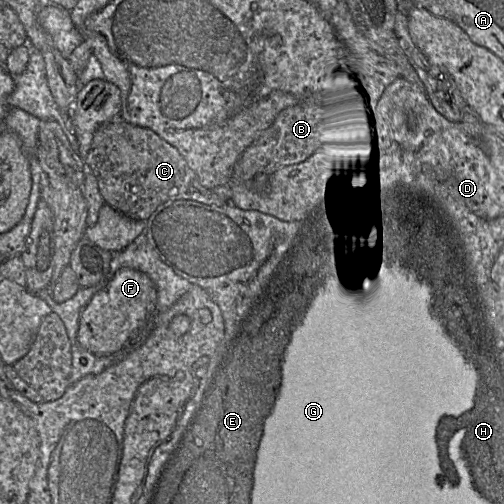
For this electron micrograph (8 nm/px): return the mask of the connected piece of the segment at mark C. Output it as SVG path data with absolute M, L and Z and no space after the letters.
M121 115L95 131L85 167L97 179L105 203L133 219L146 221L158 206L169 200L194 200L217 206L232 203L203 186L175 147L151 129L126 122Z

